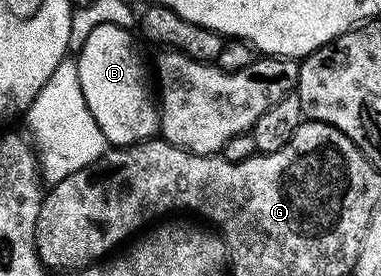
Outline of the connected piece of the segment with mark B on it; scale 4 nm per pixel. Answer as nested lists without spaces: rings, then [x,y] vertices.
[[[101,23],[85,39],[85,43],[77,50],[79,78],[81,79],[81,95],[85,95],[85,103],[89,103],[89,111],[93,111],[93,119],[97,119],[97,127],[107,137],[112,146],[133,145],[136,141],[145,141],[156,136],[159,127],[159,107],[156,94],[153,92],[153,77],[149,65],[143,62],[135,41],[131,38],[130,28]]]

